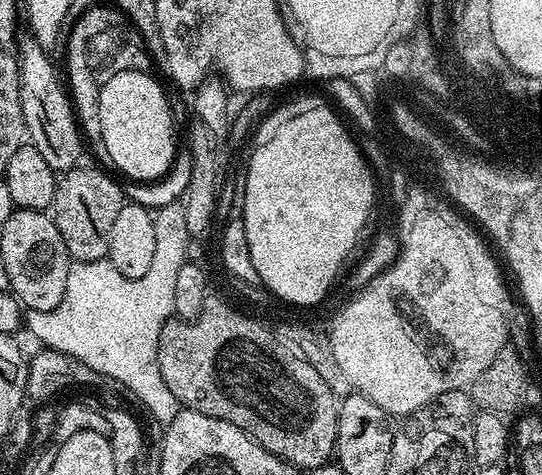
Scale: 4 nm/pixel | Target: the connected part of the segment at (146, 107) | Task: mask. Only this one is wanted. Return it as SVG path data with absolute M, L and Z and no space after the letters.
M139 70L123 71L121 74L109 76L107 83L103 87L103 91L99 95L99 127L101 128L101 145L107 156L113 160L113 165L121 173L126 173L129 179L134 182L155 182L160 180L173 165L175 144L173 145L173 125L175 125L175 118L171 110L169 110L169 103L167 99L166 90L161 90L161 85L148 72L141 72Z

